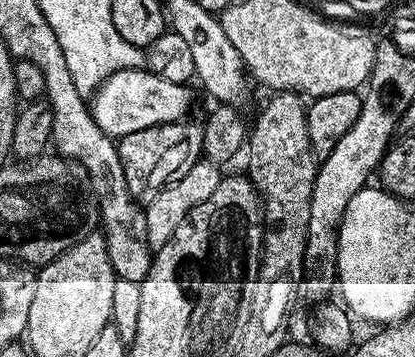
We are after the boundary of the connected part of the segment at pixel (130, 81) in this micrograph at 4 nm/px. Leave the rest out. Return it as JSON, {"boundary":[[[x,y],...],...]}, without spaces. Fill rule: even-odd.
{"boundary":[[[145,67],[121,69],[94,90],[92,112],[106,136],[121,139],[148,127],[183,120],[194,101],[190,88],[189,84],[168,83],[168,79],[160,79],[160,75],[151,73]]]}

